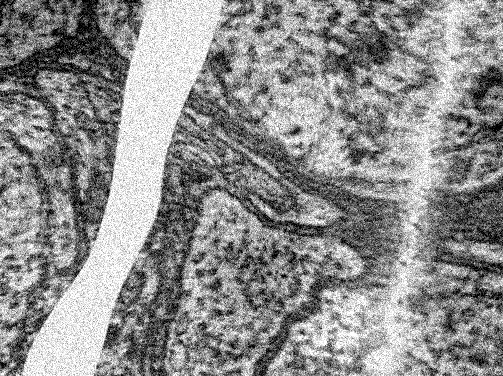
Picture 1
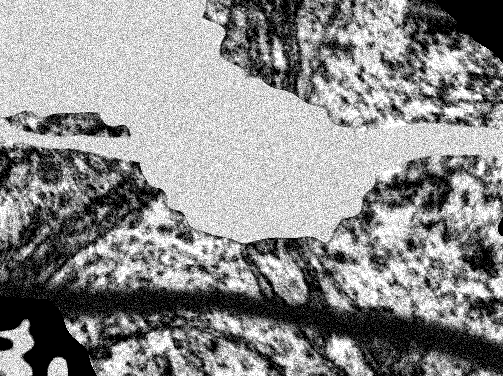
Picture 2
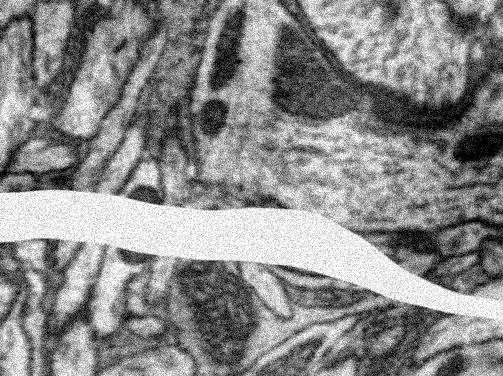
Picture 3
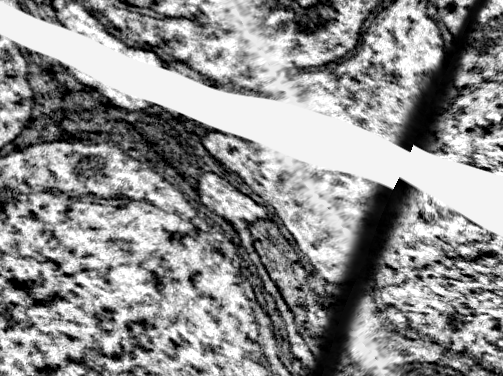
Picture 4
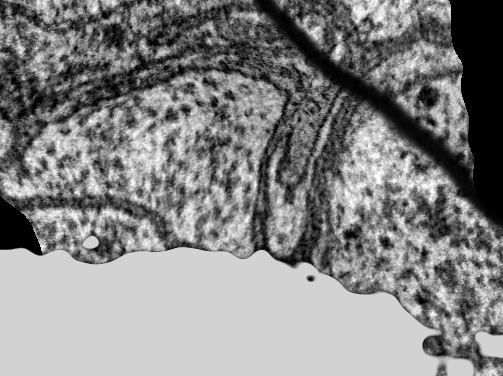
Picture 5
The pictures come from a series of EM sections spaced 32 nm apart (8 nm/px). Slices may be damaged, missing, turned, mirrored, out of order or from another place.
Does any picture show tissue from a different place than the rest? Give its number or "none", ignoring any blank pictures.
3

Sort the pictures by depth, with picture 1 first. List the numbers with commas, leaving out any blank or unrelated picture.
1, 5, 2, 4

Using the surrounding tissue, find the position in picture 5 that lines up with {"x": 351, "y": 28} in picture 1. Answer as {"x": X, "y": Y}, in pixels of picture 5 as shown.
{"x": 452, "y": 207}

